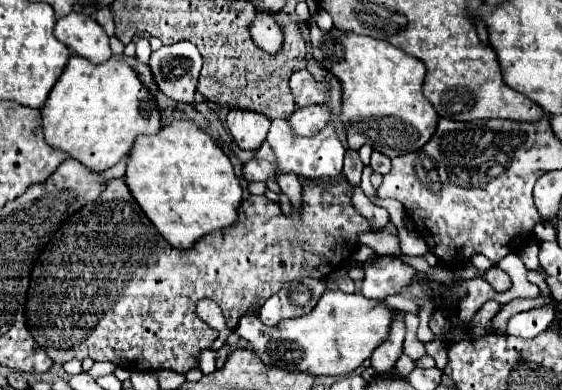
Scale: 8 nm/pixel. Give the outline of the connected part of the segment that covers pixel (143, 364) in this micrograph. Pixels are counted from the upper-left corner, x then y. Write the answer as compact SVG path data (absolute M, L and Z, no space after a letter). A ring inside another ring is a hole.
M109 180L95 202L85 204L79 212L63 222L37 260L31 272L31 286L25 306L29 332L33 334L35 342L45 348L55 364L65 364L73 358L91 358L95 362L113 362L131 372L155 372L167 368L179 374L187 374L191 368L197 368L199 352L207 350L219 336L217 330L209 328L195 314L197 300L215 300L223 310L227 326L235 330L241 316L245 316L257 304L263 306L265 300L281 290L285 282L307 276L325 280L333 272L333 266L343 268L351 260L359 246L359 236L373 230L371 224L355 210L351 200L353 184L347 180L333 184L303 184L301 210L291 208L289 216L281 212L277 202L271 202L265 196L249 196L241 202L241 218L233 228L203 236L191 250L177 250L155 230L149 218L143 214L139 204L133 200L125 180ZM65 274L69 274L73 284L77 284L75 278L79 278L79 284L73 286L73 290L85 290L71 292L67 308L77 306L73 310L65 310L63 304L67 288Z

